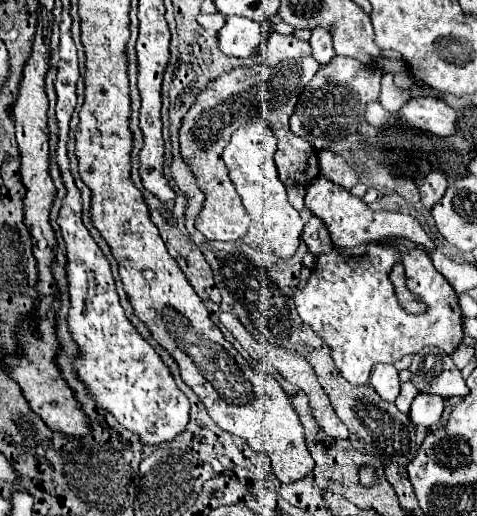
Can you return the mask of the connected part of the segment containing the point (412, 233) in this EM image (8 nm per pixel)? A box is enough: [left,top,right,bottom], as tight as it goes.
[305,176,437,256]

